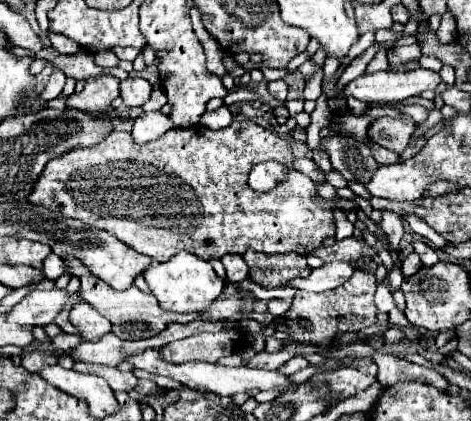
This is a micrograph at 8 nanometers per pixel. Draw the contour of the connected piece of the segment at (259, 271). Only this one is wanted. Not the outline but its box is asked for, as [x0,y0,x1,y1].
[244,250,312,288]

